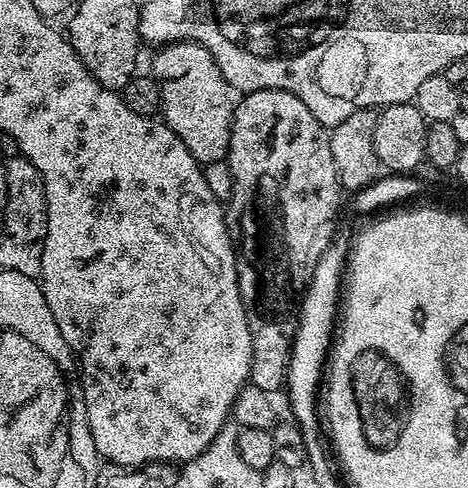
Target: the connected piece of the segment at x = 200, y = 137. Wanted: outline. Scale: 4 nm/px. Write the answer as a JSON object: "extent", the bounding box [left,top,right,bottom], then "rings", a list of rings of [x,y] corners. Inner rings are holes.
{"extent":[152,41,226,165],"rings":[[[174,41],[163,45],[154,57],[152,76],[160,83],[161,120],[188,147],[199,165],[226,160],[222,150],[222,81],[224,75],[216,67],[216,59],[195,41]]]}

